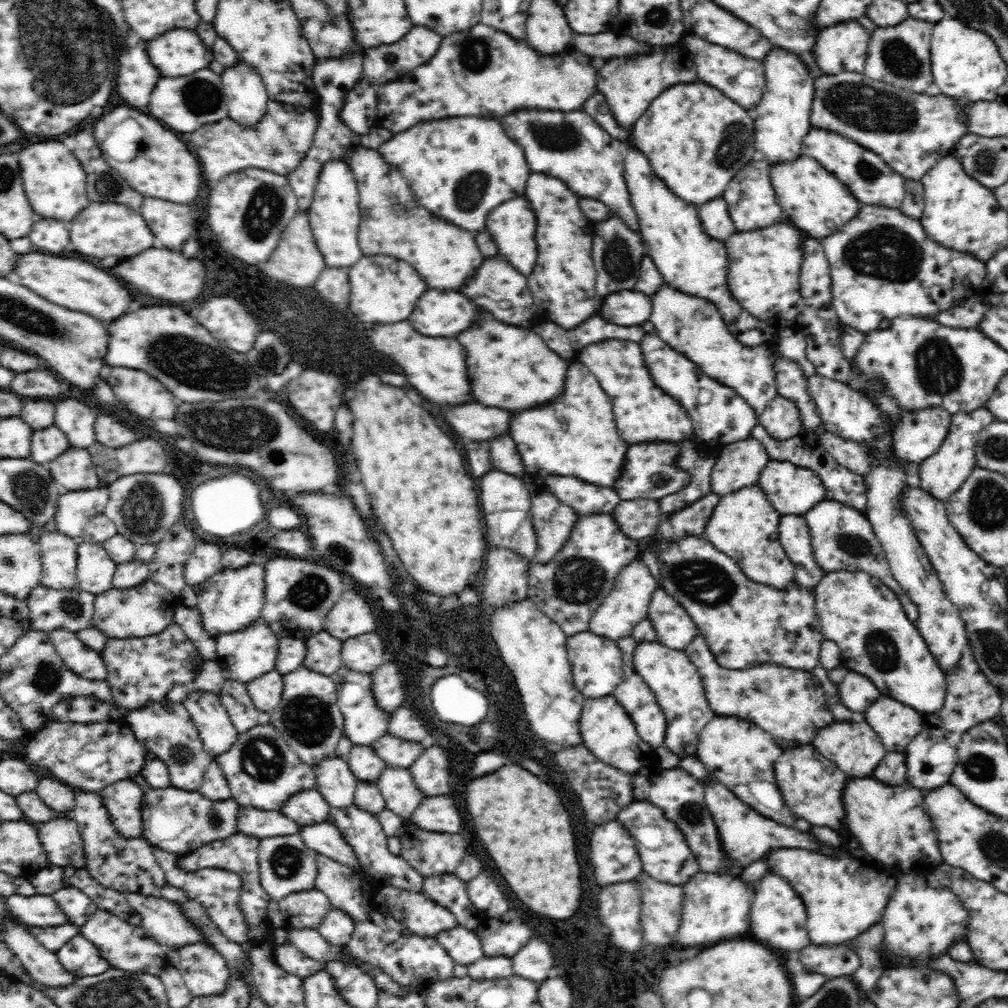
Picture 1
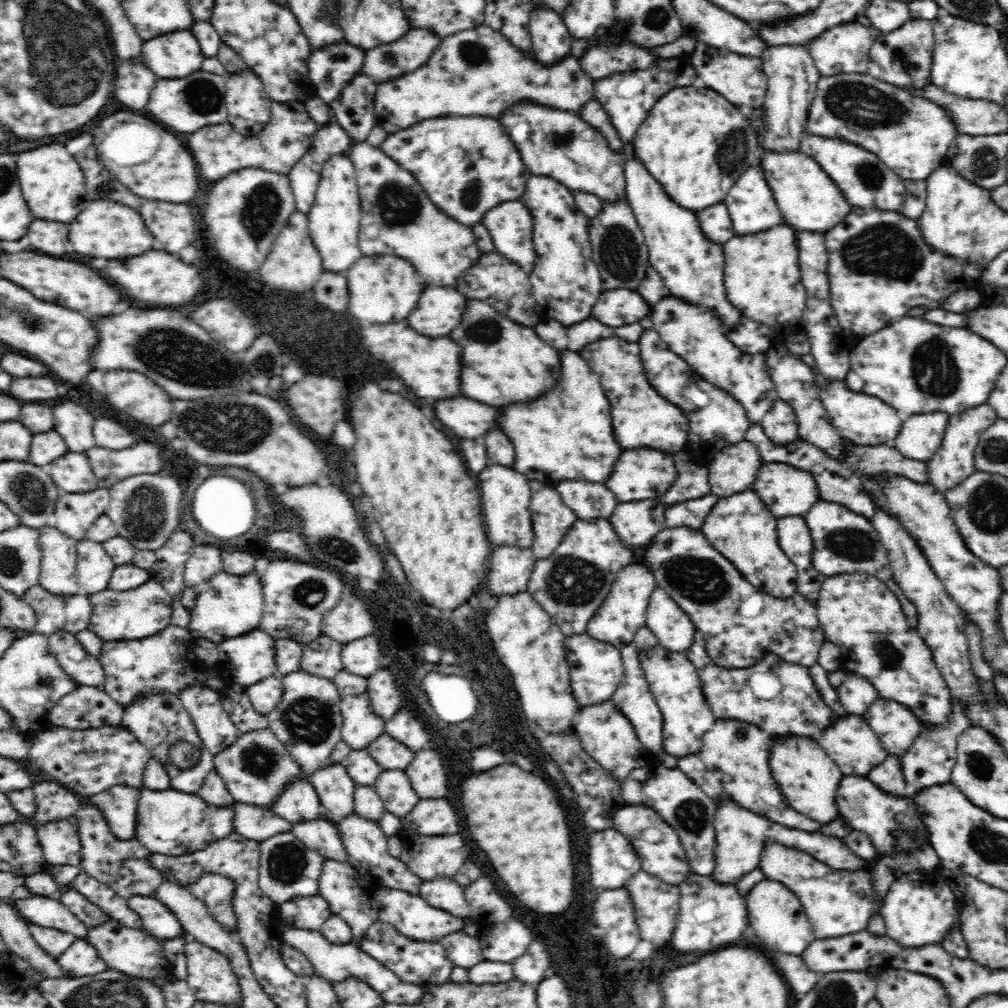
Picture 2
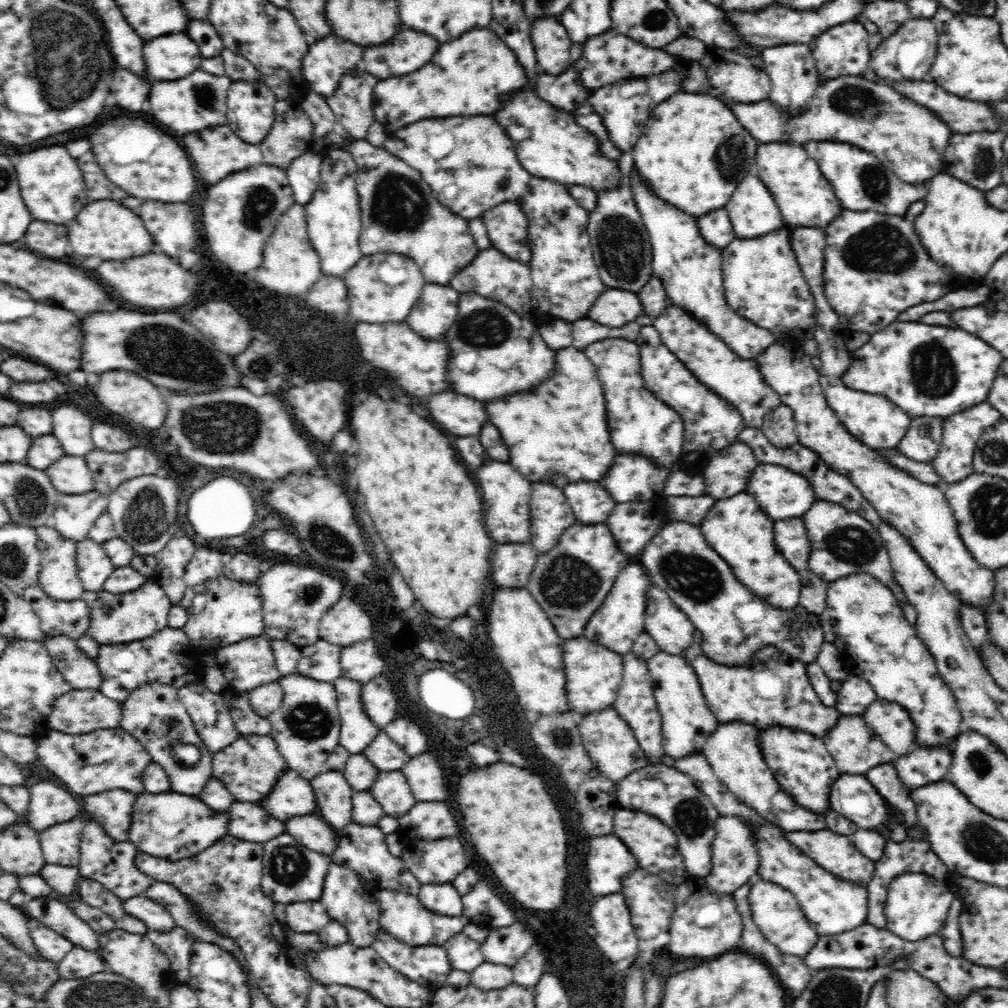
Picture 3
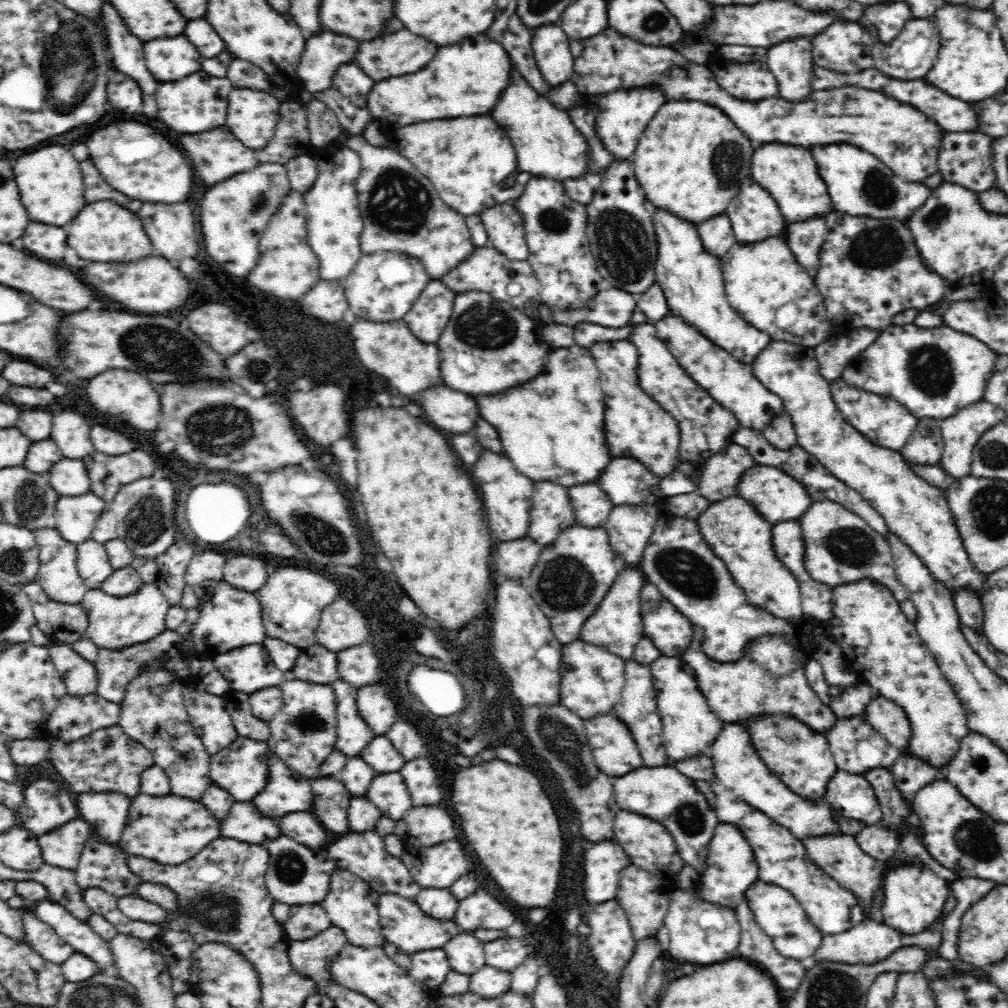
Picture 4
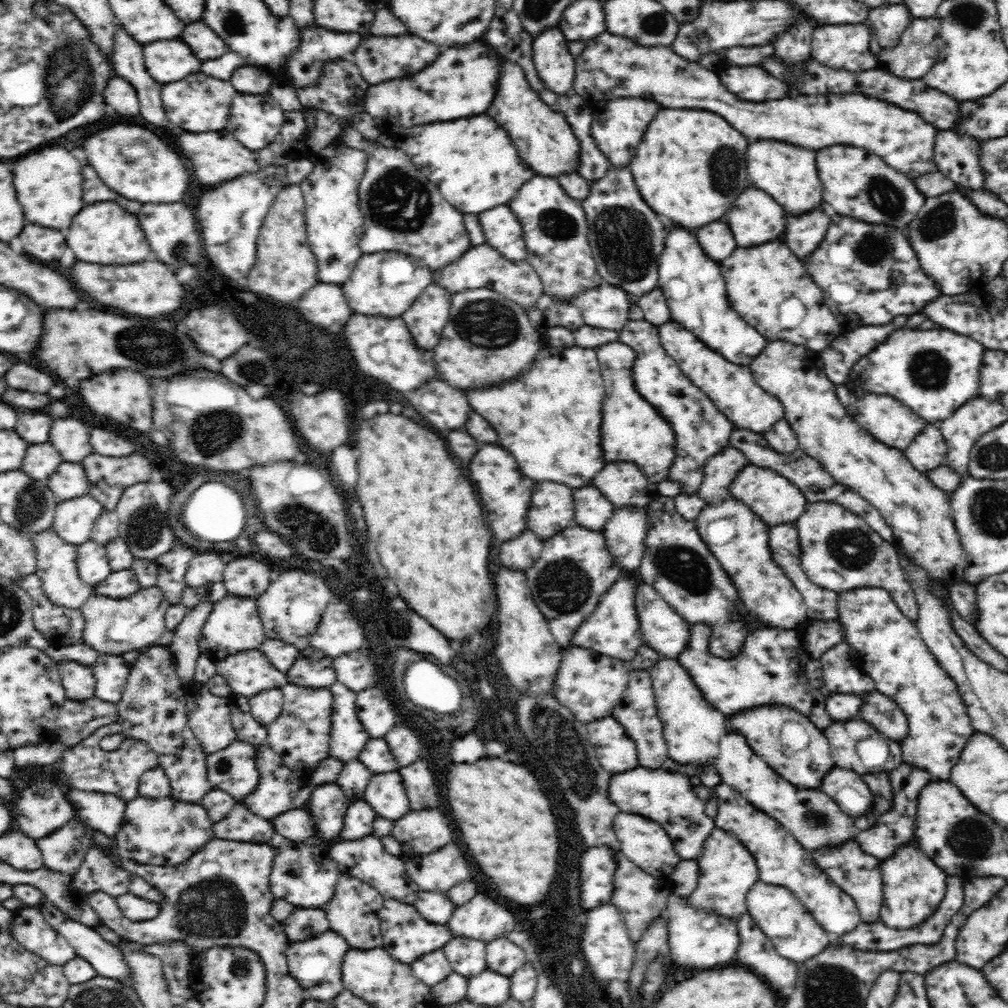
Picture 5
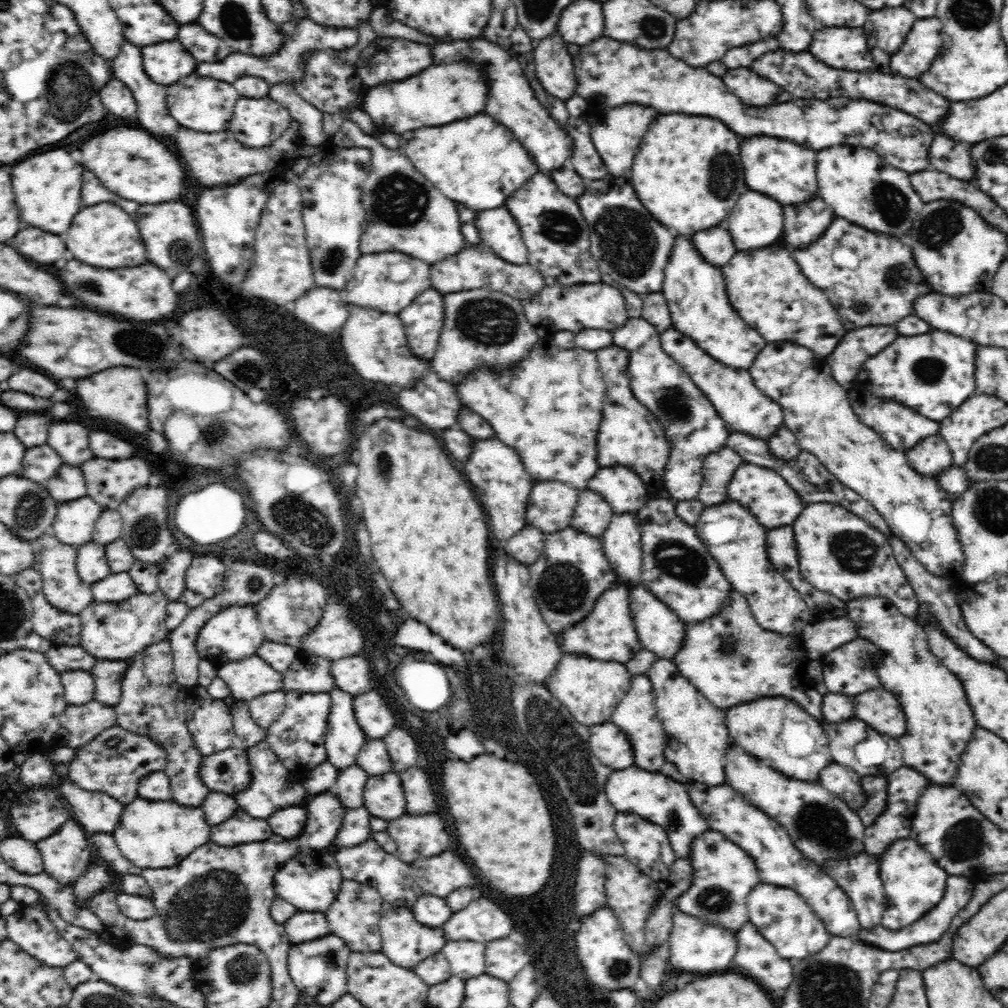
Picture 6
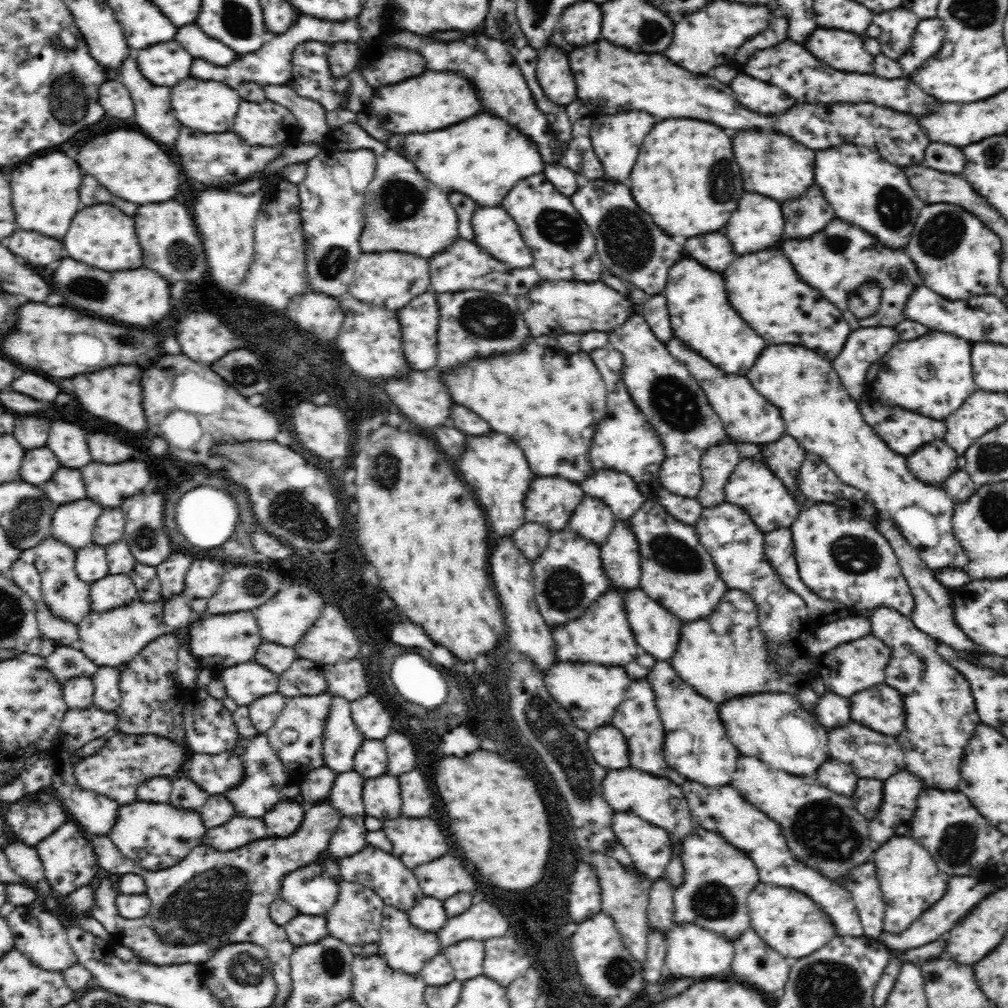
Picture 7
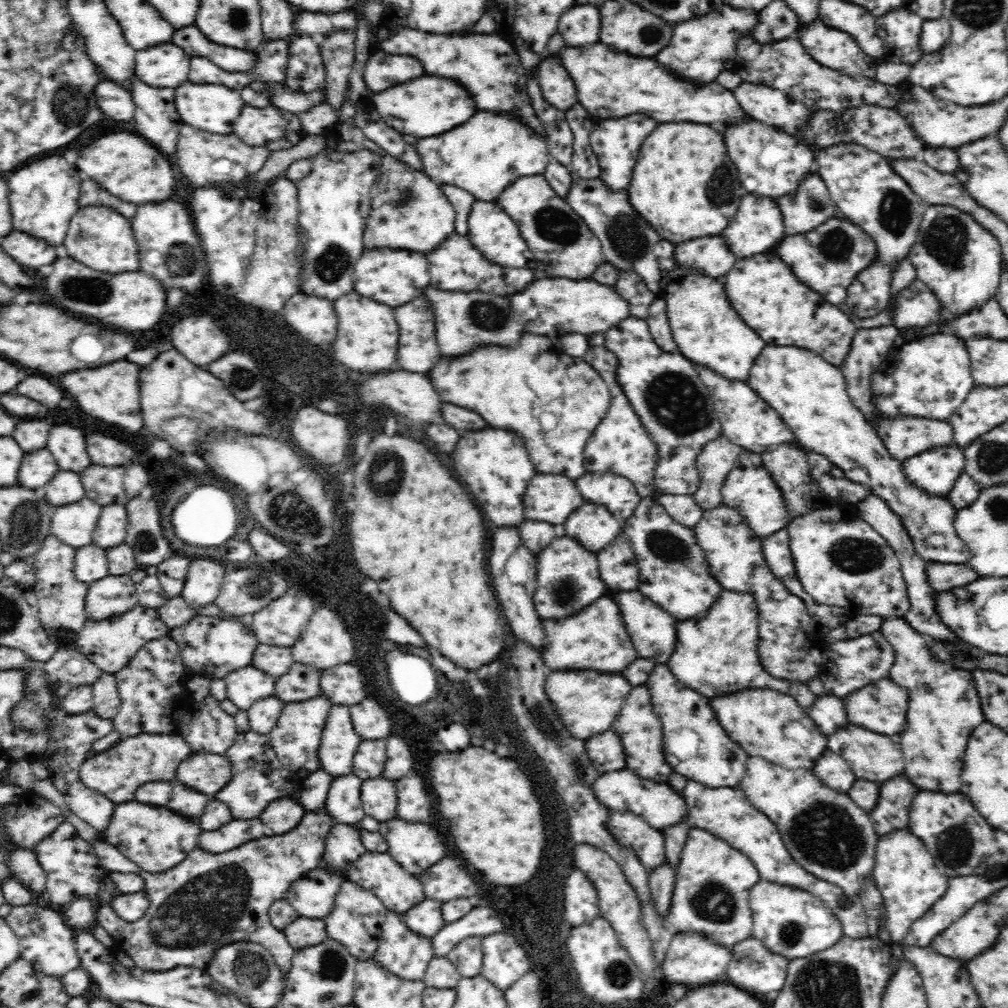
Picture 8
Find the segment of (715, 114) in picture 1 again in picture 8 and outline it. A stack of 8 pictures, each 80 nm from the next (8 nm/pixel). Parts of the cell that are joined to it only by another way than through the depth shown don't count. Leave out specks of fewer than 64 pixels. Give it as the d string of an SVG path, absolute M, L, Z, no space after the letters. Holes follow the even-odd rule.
M660 124L642 144L638 164L627 188L629 201L663 239L671 243L718 236L736 214L746 190L726 154L720 132L706 124Z

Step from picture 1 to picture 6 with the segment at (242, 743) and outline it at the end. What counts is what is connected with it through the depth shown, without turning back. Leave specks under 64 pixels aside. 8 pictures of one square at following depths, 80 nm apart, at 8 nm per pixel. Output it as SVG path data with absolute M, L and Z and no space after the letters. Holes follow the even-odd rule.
M246 747L227 748L210 756L202 755L200 779L209 792L232 795L250 786L252 773Z

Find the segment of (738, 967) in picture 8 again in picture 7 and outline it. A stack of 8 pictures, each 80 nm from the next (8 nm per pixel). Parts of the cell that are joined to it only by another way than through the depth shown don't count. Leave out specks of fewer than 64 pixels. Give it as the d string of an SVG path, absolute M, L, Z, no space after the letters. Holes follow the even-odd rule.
M752 928L733 942L736 956L732 974L736 980L762 992L783 990L790 966L786 957L768 946Z

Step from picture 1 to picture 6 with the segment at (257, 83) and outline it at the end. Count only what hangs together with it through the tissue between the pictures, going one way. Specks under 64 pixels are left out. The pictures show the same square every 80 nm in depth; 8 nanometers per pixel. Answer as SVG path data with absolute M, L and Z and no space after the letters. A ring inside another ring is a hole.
M241 96L236 101L230 130L238 142L262 148L280 138L292 121L290 111L269 96L257 99Z

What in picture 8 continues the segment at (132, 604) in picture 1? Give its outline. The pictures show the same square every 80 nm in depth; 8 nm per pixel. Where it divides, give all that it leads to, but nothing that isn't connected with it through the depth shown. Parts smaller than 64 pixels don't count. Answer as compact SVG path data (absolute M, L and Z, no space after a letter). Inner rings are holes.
M140 604L128 612L106 620L85 622L82 632L77 634L76 644L80 652L87 656L102 672L116 674L126 667L137 652L151 640L168 636L171 629L162 620L156 609L146 608Z

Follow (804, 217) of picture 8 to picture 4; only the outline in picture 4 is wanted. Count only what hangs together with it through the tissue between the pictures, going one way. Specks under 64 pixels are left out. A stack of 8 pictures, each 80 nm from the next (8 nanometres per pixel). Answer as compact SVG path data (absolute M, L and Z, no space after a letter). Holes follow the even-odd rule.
M814 218L814 220L800 222L800 224L788 224L783 235L783 238L788 240L796 260L813 278L818 272L818 256L826 240L826 232L828 230L826 230L824 218Z

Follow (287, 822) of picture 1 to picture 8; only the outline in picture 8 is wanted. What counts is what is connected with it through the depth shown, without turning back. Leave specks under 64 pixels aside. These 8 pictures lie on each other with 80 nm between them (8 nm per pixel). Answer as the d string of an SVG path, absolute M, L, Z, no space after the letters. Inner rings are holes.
M258 818L256 820L232 820L216 832L204 832L198 836L197 847L212 854L220 854L238 848L244 842L256 838L271 837L272 831L264 826Z

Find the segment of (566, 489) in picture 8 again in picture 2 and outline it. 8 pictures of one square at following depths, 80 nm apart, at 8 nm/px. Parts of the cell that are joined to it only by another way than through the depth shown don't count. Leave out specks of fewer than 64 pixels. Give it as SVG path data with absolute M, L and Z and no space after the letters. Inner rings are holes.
M532 484L530 514L534 533L532 553L538 559L548 558L562 542L569 528L579 519L576 513L562 502L558 492L546 484Z

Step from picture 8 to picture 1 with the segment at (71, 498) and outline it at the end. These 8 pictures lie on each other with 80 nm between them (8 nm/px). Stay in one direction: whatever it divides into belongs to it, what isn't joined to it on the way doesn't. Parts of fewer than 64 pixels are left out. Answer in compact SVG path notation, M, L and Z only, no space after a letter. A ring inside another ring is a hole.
M69 448L46 467L56 483L64 486L68 492L100 487L98 469L86 450Z

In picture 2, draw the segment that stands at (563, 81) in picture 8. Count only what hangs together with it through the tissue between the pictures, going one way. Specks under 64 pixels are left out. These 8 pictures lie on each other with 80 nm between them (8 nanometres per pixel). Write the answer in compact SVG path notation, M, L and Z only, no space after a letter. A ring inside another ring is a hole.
M544 7L534 8L528 28L532 55L541 64L558 64L569 55L573 38L562 21L561 13Z

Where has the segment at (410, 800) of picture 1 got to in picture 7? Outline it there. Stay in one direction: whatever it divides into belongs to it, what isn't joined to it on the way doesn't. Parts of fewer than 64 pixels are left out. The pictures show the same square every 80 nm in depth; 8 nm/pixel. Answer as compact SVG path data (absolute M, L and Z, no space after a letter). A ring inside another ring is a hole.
M386 774L365 779L363 803L365 814L381 821L400 817L402 799L398 777Z

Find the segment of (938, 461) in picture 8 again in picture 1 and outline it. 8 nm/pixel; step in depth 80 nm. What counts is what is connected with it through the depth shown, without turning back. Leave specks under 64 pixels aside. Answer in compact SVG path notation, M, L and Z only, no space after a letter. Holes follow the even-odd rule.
M940 407L904 414L891 433L897 458L921 463L933 456L944 443L952 420Z

